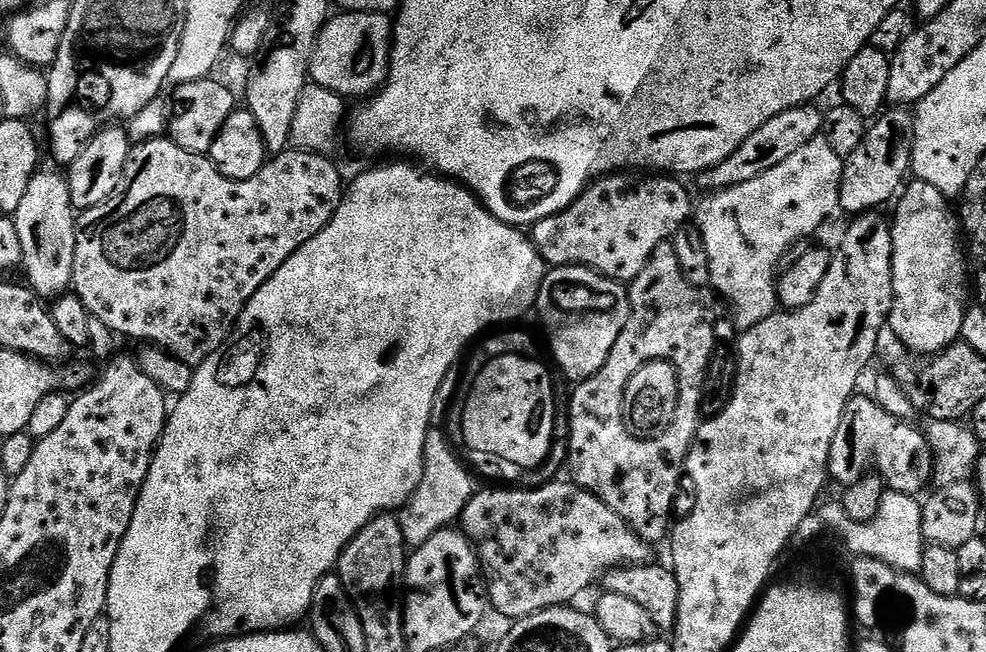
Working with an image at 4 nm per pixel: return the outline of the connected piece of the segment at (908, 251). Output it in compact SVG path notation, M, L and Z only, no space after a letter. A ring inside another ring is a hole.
M913 179L911 183L899 193L900 205L896 208L896 220L894 216L891 221L894 298L888 324L890 332L892 328L893 334L912 351L909 353L935 354L961 339L966 305L970 300L970 268L966 263L965 249L962 247L962 225L953 205L952 208L948 205L951 204L949 197L921 180Z

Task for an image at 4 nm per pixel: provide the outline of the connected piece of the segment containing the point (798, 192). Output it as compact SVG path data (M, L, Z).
M818 135L814 142L806 142L802 150L786 158L786 162L774 166L774 170L766 170L766 174L750 178L750 182L742 182L742 186L732 186L705 195L705 200L695 205L694 224L702 234L702 242L706 242L711 287L726 301L730 316L736 319L740 330L758 326L758 322L770 318L777 311L776 282L782 254L786 254L786 250L793 248L800 240L815 237L815 232L832 215L837 215L844 162L845 157L834 154L830 142L826 142L823 135Z

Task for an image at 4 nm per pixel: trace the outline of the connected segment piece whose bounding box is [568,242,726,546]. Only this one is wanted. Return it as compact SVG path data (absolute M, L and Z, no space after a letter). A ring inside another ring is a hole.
M660 242L652 249L652 257L650 262L646 262L646 266L642 270L642 274L638 274L638 278L634 278L630 282L628 288L628 301L630 302L630 314L626 318L626 326L622 326L622 334L618 334L618 342L614 342L614 350L610 350L610 358L606 358L606 366L602 366L602 370L598 370L598 374L594 374L589 380L581 380L575 385L576 388L572 392L572 401L568 404L568 452L572 455L572 476L571 479L579 488L594 494L602 502L606 502L606 506L610 506L610 510L614 510L614 514L618 514L618 518L622 518L622 522L626 522L626 526L630 526L630 530L634 530L634 534L638 534L638 538L642 538L647 544L659 546L665 543L666 537L670 532L670 525L673 523L672 507L676 504L676 491L680 488L680 479L685 479L684 463L688 457L688 451L692 448L692 442L696 439L696 432L700 429L702 423L702 415L700 416L700 403L704 400L704 379L708 376L708 367L712 364L712 355L716 352L716 335L720 332L720 319L726 316L726 308L722 303L721 297L717 295L711 287L699 288L690 282L686 282L686 278L682 274L682 266L676 257L674 246L670 242ZM655 360L664 360L672 365L672 369L676 371L676 377L680 383L680 397L678 398L678 406L674 414L674 422L670 422L670 426L665 430L663 436L654 436L651 438L637 438L631 427L626 423L626 413L624 411L624 395L628 389L630 378L634 378L634 374L638 374L638 370L642 370L642 366L646 366Z

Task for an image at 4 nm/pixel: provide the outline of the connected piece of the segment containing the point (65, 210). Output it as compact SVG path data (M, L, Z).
M37 171L22 194L22 202L18 202L14 219L22 246L22 272L28 275L27 287L41 301L52 302L72 288L77 217L67 179L61 173Z

